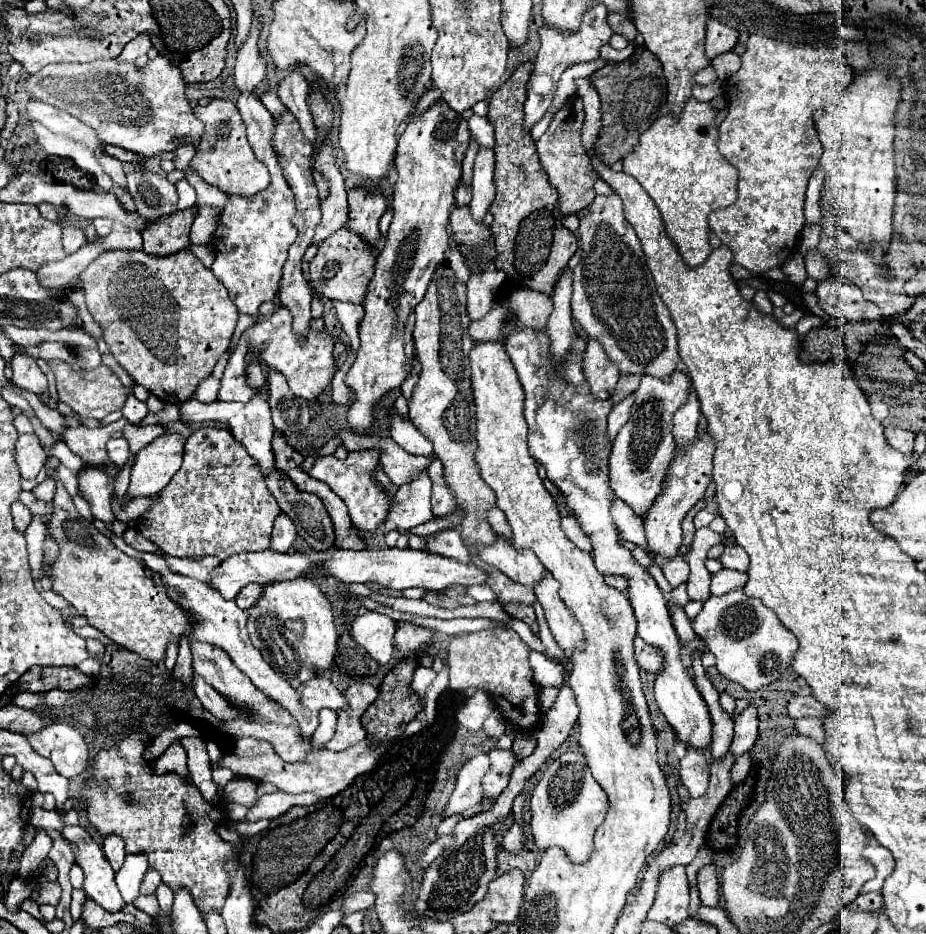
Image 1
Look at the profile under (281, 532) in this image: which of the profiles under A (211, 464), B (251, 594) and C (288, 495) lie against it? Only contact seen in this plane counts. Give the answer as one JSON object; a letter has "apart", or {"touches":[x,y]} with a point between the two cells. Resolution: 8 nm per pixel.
{"A":{"touches":[272,529]},"B":"apart","C":{"touches":[291,522]}}

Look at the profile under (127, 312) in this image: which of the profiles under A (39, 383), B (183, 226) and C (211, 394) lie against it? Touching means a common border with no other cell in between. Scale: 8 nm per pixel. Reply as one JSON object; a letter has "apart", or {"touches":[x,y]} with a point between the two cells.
{"A":"apart","B":{"touches":[163,255]},"C":{"touches":[210,374]}}

